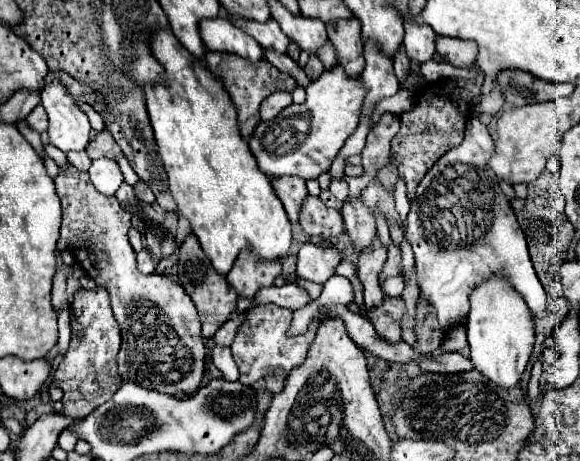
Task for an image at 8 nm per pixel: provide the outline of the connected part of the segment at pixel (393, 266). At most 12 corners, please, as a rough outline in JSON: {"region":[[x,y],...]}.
{"region":[[391,242],[379,280],[401,274],[401,248]]}

